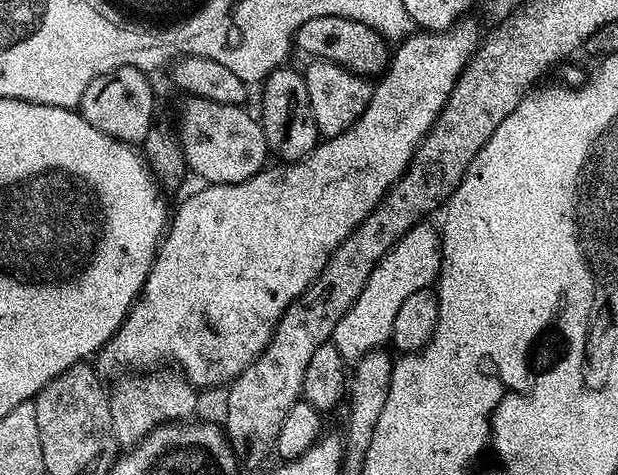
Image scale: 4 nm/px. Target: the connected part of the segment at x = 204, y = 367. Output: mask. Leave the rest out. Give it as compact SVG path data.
M462 20L456 26L452 26L450 30L415 32L400 43L392 51L389 64L385 67L385 73L376 79L371 100L365 111L359 116L359 120L355 124L351 124L351 128L347 128L347 132L339 132L339 136L318 141L317 146L307 157L301 158L297 162L276 164L277 166L270 165L268 168L260 170L255 176L235 184L215 182L202 185L200 187L202 190L197 190L190 198L183 199L181 207L178 210L176 207L172 211L171 221L163 236L157 256L153 259L153 266L149 270L147 280L143 284L141 293L137 296L137 301L129 309L129 314L123 325L113 333L111 341L96 355L96 365L105 371L121 370L124 366L157 366L160 362L178 362L185 369L182 370L184 377L188 378L189 383L195 388L221 385L224 387L241 375L256 358L264 353L276 332L284 310L316 280L319 272L323 272L323 268L335 252L335 248L339 248L339 244L343 240L347 240L349 233L380 204L385 193L401 179L403 172L411 164L421 141L435 124L439 112L443 112L443 104L447 104L459 76L465 70L465 66L472 61L473 54L476 53L477 47L483 41L483 30L469 21Z

